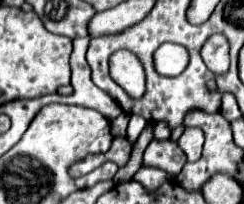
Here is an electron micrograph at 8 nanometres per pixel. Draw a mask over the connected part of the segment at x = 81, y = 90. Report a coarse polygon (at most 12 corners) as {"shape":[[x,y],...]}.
{"shape":[[76,67],[72,95],[42,95],[36,105],[70,103],[96,109],[106,119],[122,111],[98,89],[88,67]]}

